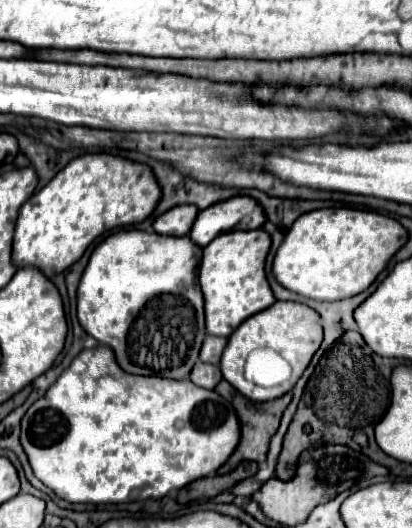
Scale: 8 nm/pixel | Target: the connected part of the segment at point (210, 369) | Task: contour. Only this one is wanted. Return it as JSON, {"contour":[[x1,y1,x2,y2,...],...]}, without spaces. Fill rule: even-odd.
{"contour":[[197,361,197,365,193,367,189,379,191,379,195,385,203,387,203,389,215,389,215,385,217,385,223,377,221,377,219,367,215,367,215,365,205,365,205,363]]}

